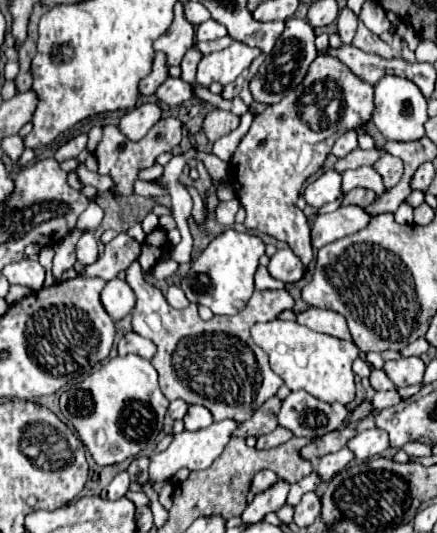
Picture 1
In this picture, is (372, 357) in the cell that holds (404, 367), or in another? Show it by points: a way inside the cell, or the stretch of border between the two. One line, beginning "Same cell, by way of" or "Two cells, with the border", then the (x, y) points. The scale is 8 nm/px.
Two cells, with the border (384, 369), (384, 365), (387, 362), (395, 361), (402, 357)

